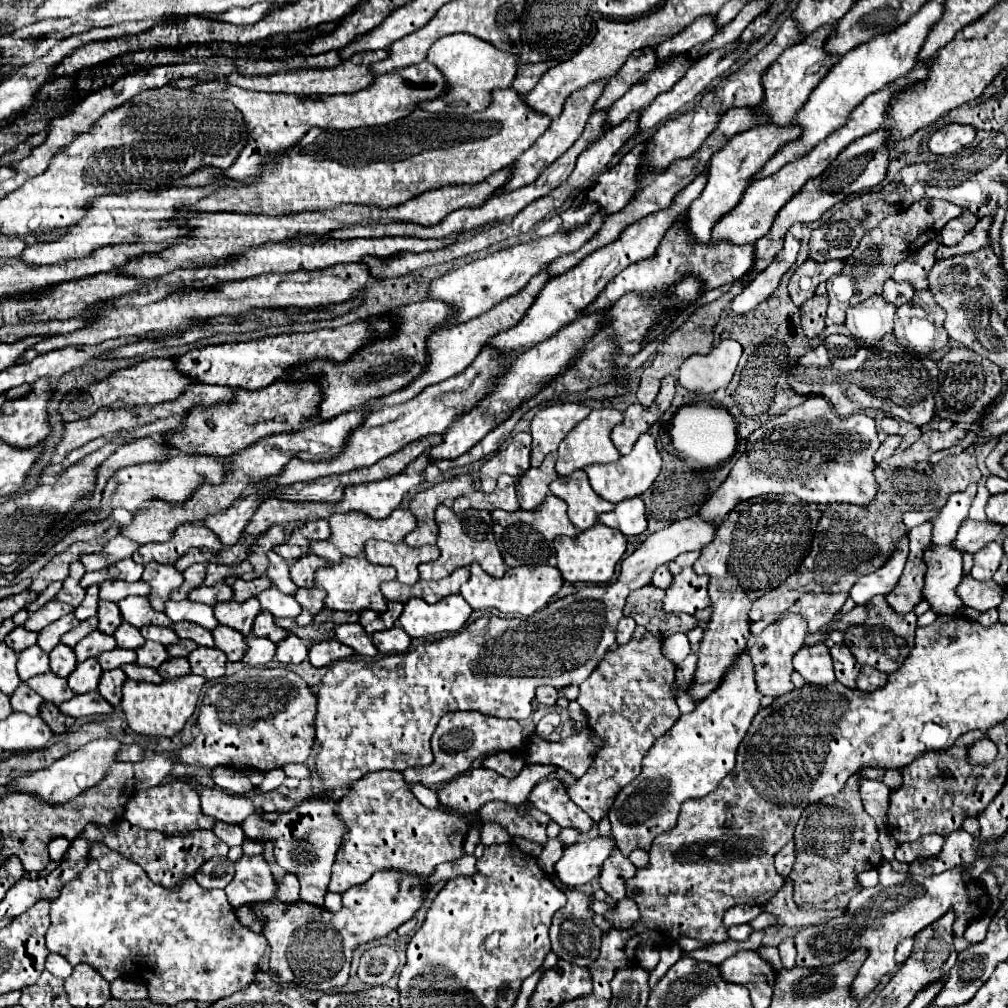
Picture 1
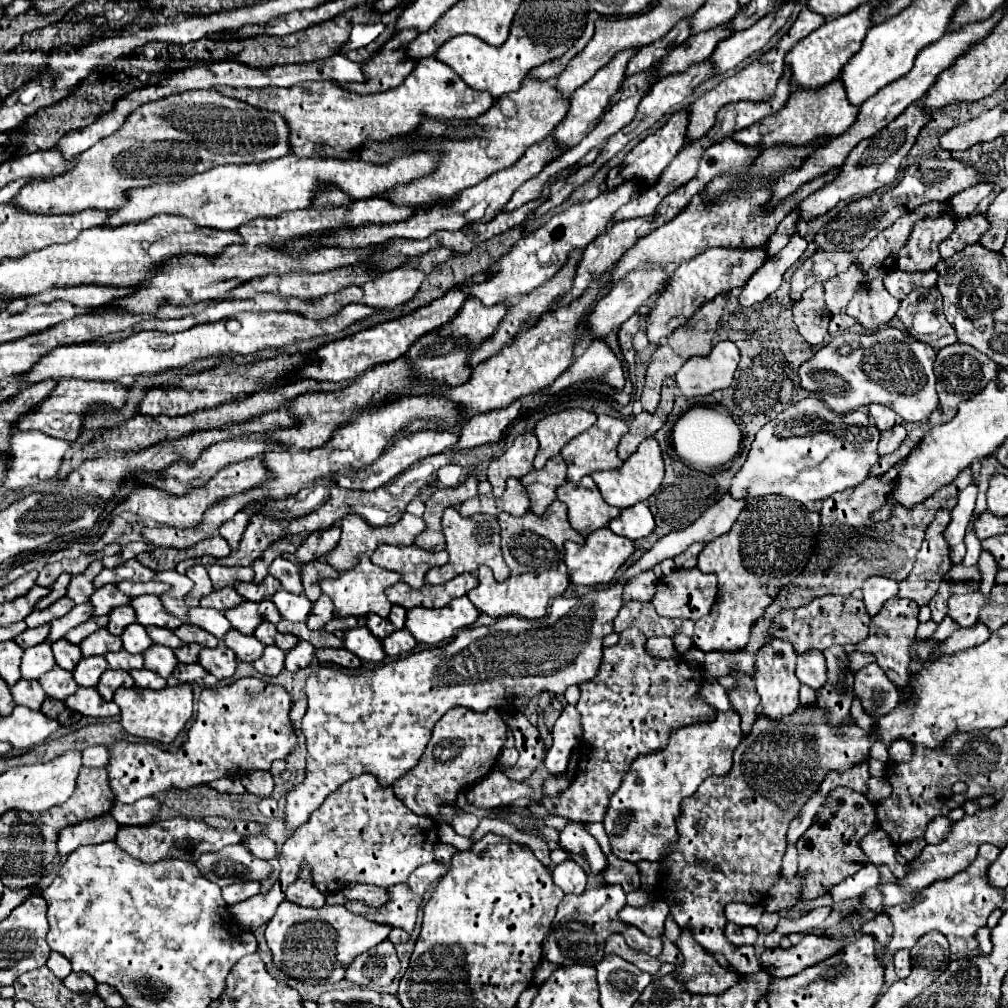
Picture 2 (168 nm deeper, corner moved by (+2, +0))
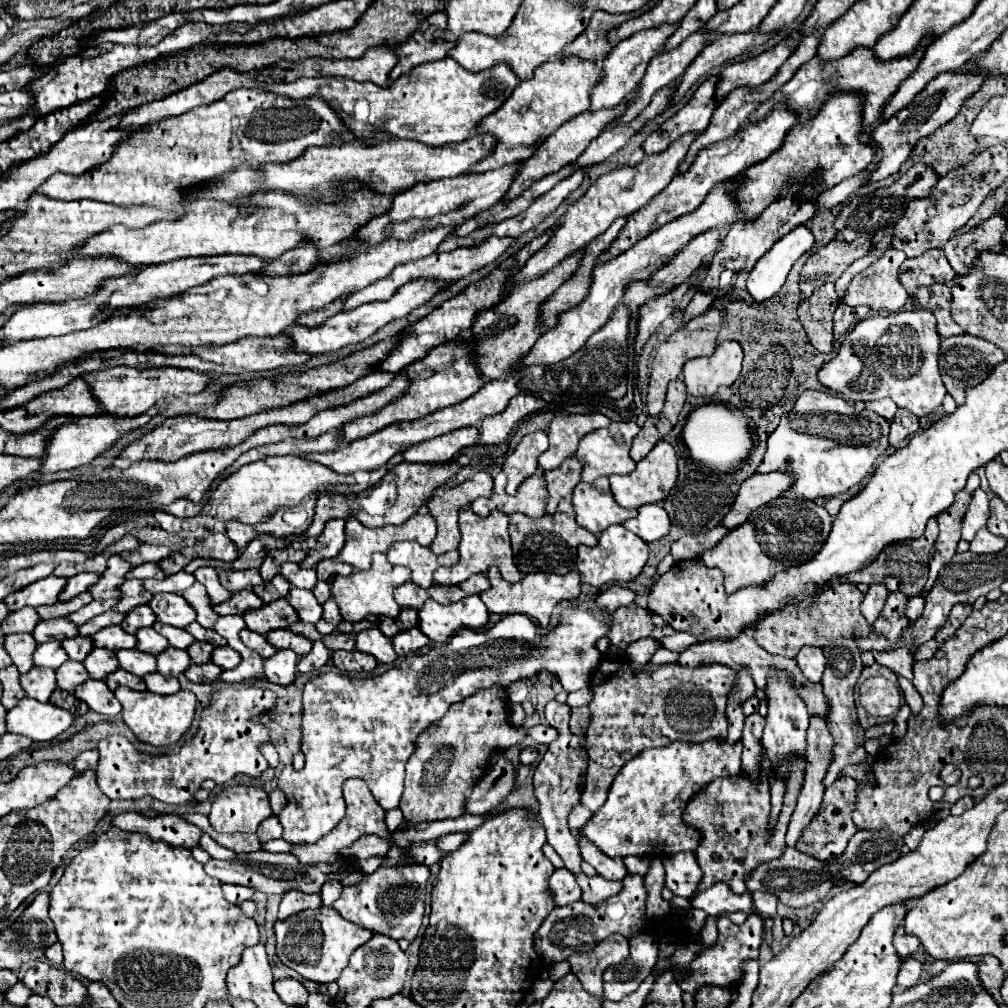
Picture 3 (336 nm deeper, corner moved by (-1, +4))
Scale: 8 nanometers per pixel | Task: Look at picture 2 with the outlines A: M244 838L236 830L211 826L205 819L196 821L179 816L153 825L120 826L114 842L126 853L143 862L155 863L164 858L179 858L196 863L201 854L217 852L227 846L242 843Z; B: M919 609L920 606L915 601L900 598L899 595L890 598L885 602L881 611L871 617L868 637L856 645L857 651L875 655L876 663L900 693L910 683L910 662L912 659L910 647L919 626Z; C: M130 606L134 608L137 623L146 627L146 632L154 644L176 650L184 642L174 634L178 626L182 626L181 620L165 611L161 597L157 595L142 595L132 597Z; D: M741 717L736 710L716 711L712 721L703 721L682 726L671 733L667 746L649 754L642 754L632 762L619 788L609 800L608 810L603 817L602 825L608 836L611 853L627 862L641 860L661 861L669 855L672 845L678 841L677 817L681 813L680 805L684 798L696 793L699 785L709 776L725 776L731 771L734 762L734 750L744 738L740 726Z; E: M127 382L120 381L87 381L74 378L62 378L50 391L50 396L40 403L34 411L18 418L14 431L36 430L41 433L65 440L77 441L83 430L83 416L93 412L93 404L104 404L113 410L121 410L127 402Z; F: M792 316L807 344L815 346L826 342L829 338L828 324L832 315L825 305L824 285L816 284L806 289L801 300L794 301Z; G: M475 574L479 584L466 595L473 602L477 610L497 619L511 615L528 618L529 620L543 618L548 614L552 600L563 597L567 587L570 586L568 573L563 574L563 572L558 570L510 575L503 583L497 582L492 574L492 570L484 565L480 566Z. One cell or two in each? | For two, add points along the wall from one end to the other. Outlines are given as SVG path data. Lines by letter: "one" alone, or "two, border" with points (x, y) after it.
A: one
B: one
C: two, border (146, 627), (148, 625), (157, 625), (167, 627), (173, 631)
D: one
E: one
F: one
G: one

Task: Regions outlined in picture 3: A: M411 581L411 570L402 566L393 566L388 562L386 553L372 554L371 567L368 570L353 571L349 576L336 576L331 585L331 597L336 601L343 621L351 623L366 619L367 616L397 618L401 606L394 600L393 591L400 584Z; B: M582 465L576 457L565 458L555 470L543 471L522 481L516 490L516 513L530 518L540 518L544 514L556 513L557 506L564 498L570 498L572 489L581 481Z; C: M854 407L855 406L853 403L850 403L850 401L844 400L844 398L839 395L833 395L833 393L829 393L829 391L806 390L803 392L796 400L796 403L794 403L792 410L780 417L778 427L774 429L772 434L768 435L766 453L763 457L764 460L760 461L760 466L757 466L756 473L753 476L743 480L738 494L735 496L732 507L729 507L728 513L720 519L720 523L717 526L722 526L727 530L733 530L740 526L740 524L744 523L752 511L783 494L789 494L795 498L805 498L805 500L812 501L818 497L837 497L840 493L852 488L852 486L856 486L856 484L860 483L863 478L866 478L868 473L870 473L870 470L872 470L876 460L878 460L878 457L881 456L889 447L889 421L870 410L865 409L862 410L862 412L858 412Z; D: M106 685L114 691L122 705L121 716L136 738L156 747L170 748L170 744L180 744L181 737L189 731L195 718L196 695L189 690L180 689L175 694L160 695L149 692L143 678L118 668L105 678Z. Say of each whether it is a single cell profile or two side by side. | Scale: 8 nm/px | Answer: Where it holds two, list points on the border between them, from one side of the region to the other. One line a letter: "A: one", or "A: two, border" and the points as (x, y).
A: one
B: two, border (540, 473), (547, 492), (544, 507), (547, 512)
C: two, border (756, 473), (770, 471), (789, 473), (792, 477), (792, 482), (788, 486), (788, 493)
D: two, border (147, 689), (137, 690), (120, 685), (112, 690)

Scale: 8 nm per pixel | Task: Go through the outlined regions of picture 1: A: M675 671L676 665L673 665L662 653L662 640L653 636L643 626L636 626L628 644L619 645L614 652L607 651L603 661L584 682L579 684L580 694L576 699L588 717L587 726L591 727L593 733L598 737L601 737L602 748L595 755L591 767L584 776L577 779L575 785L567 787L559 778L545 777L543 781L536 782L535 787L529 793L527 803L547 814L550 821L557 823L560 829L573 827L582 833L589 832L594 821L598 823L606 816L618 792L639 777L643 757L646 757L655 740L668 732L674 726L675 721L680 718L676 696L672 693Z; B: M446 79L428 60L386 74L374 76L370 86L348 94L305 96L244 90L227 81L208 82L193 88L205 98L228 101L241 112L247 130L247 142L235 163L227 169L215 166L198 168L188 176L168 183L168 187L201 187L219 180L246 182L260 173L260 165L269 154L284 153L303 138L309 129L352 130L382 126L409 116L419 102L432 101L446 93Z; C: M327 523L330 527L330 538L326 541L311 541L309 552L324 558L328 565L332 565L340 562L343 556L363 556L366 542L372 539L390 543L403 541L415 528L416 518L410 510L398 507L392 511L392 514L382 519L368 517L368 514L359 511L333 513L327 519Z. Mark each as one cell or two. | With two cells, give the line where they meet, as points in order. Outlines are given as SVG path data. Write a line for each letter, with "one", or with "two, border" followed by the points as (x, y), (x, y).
A: two, border (568, 787), (567, 792), (570, 799), (593, 821)
B: one
C: one

